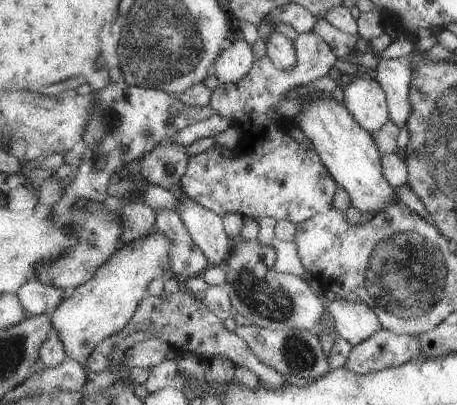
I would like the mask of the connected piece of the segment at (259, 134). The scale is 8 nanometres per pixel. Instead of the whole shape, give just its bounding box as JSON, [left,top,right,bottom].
[182,32,338,225]

